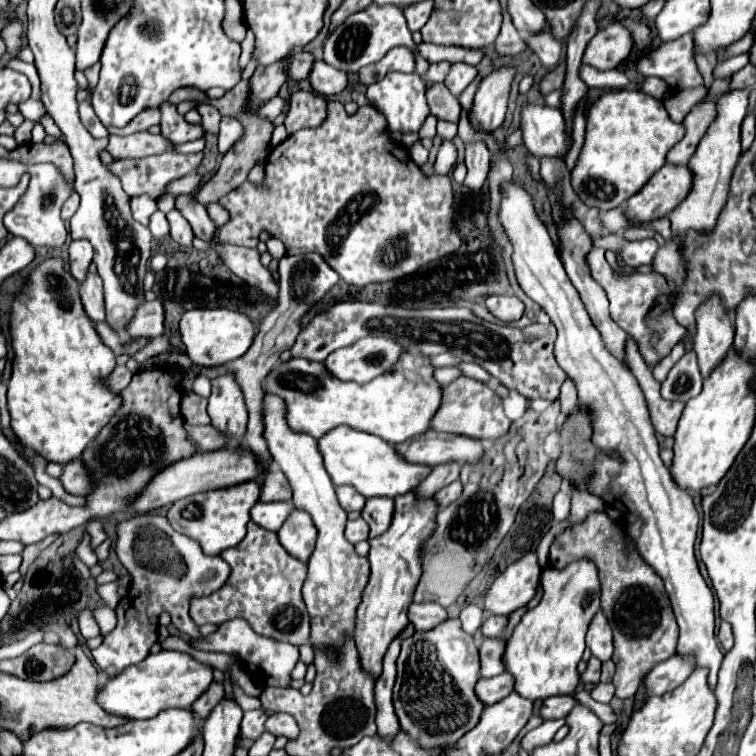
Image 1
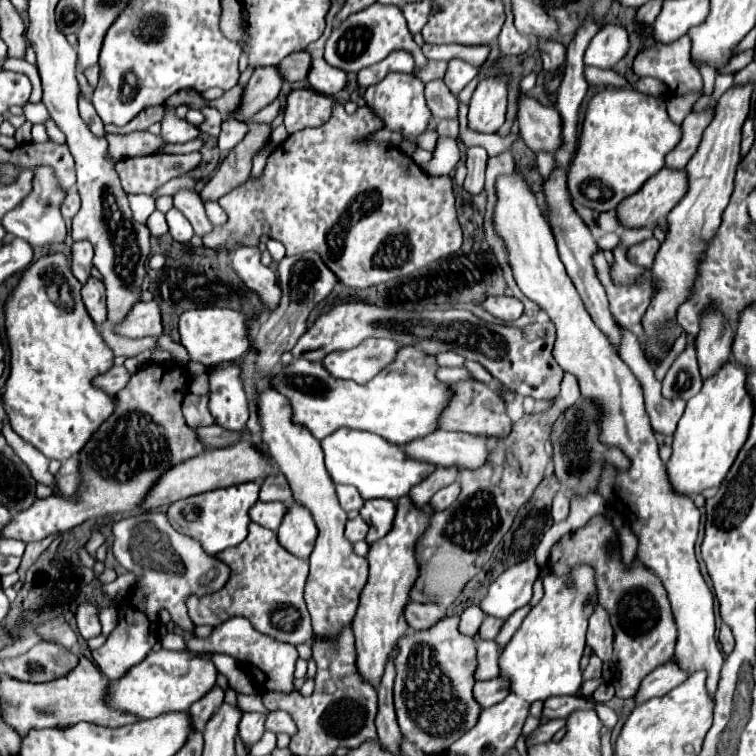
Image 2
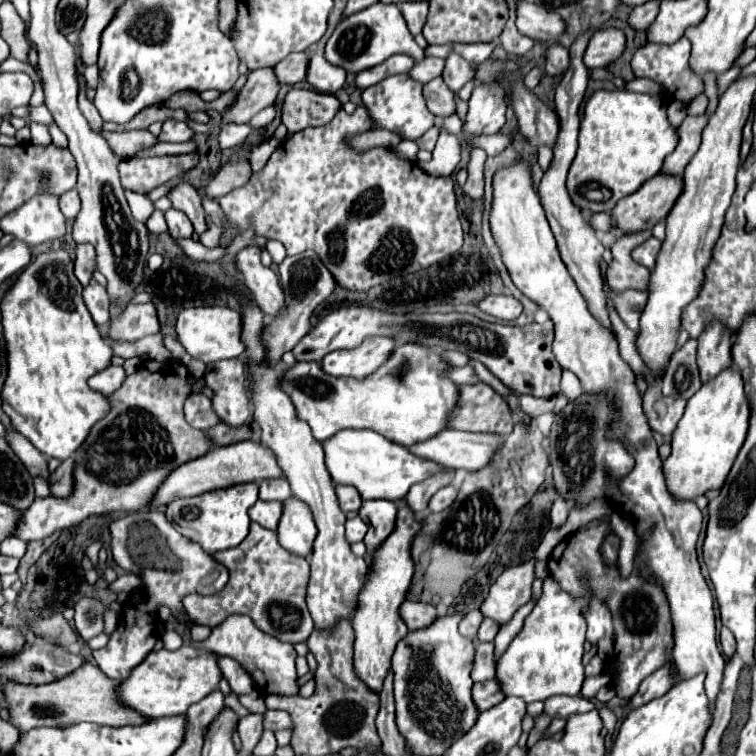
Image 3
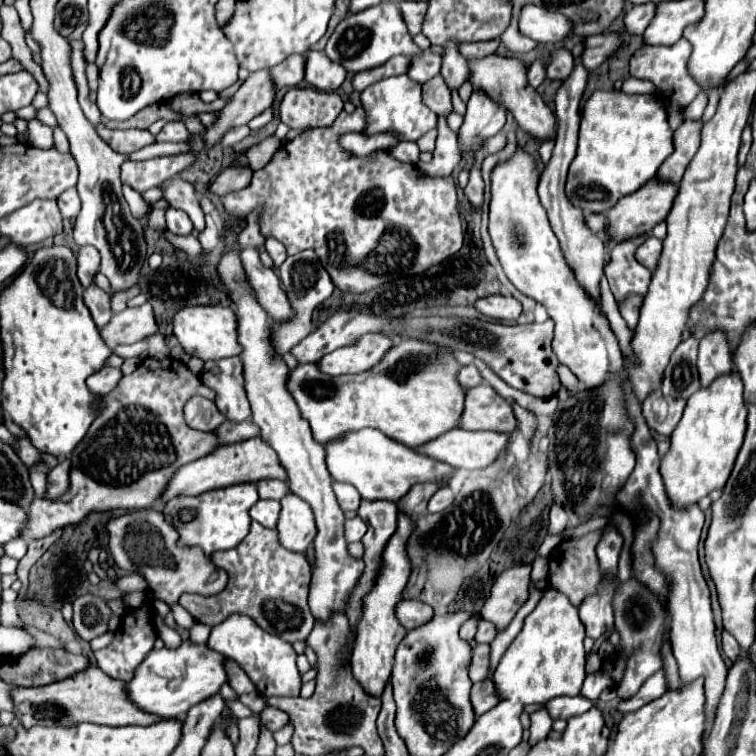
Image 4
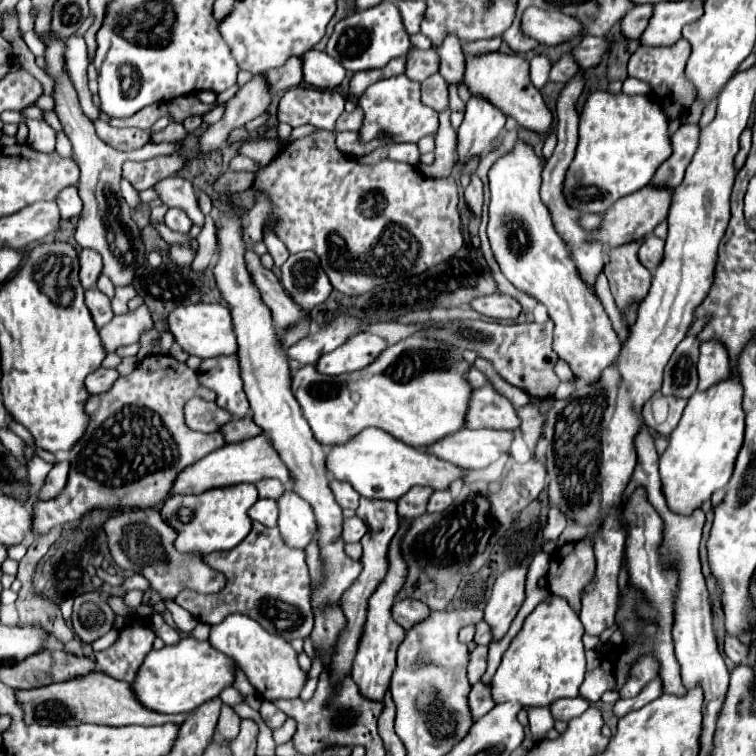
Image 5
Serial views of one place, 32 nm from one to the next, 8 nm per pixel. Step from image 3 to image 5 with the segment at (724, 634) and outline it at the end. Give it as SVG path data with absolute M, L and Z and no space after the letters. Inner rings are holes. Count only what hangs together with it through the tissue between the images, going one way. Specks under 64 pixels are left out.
M726 634L726 638L724 638L724 654L734 664L746 664L748 662L748 648L744 648L744 644L738 644L738 640L730 634Z

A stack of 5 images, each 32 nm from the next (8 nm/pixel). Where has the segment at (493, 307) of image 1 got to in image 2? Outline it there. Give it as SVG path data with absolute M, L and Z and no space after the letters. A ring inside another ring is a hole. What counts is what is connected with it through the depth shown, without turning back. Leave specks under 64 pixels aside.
M488 296L482 306L492 314L496 316L498 320L504 320L504 322L512 322L512 320L518 320L522 316L522 302L514 296Z

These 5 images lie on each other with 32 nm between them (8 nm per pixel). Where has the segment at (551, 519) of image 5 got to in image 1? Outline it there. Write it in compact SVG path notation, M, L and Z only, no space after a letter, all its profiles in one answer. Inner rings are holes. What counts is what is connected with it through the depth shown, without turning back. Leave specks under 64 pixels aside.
M558 492L554 496L554 508L552 508L552 514L556 520L566 520L568 514L570 514L570 496L566 492Z

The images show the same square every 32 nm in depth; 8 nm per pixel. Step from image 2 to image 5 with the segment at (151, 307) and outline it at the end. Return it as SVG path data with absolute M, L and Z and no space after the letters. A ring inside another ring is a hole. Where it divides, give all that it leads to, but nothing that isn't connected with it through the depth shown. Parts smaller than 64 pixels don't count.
M144 304L136 310L128 310L126 314L114 316L110 324L100 328L102 344L108 352L114 352L118 346L134 344L140 340L140 336L154 328L150 308Z

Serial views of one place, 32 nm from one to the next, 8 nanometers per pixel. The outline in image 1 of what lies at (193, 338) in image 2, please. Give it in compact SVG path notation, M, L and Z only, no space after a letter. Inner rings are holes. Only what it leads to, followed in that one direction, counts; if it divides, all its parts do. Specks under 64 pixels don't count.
M226 308L190 310L180 320L180 334L190 360L210 368L210 366L220 366L224 362L236 360L242 354L246 354L246 350L252 346L254 340L254 324L250 322L248 316Z

